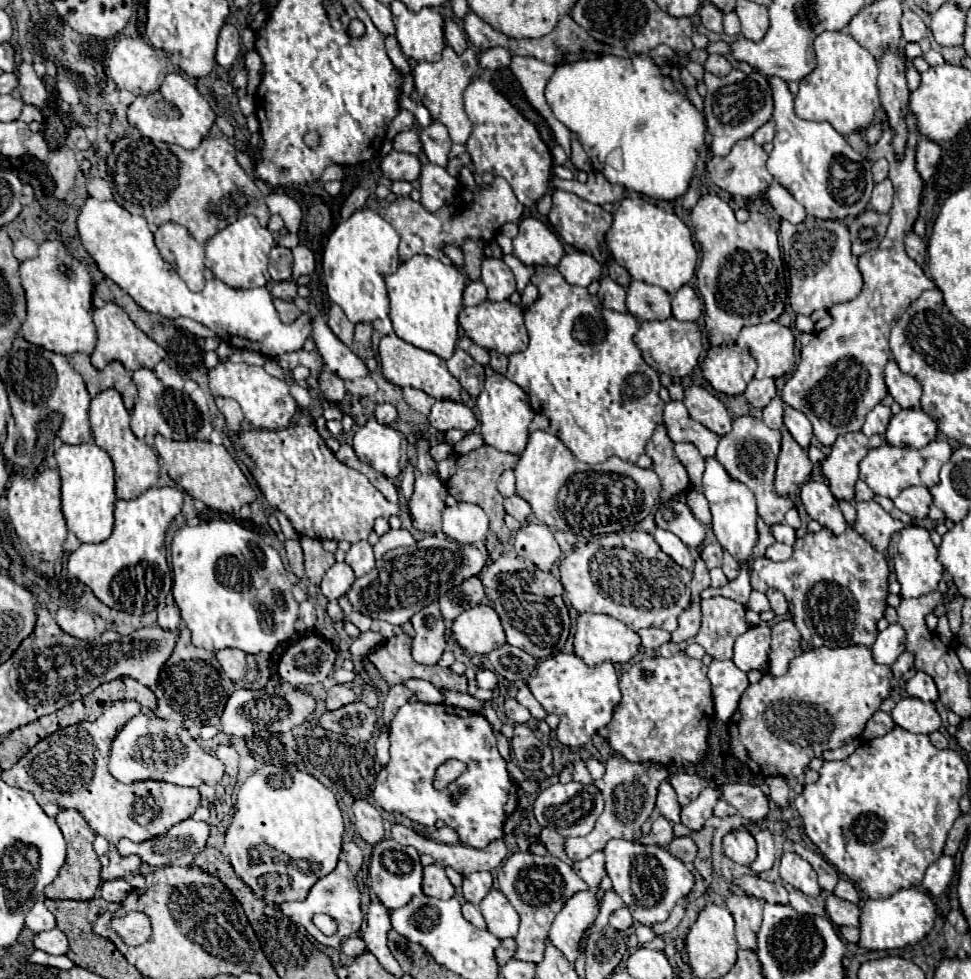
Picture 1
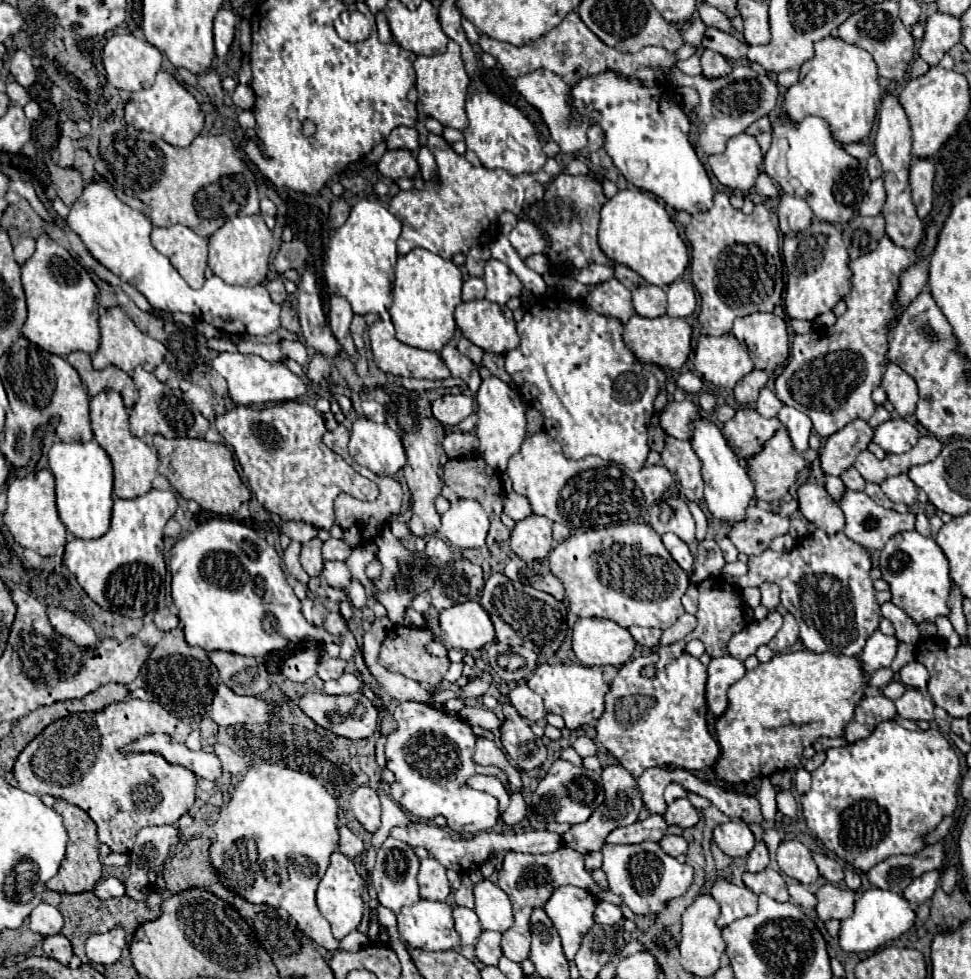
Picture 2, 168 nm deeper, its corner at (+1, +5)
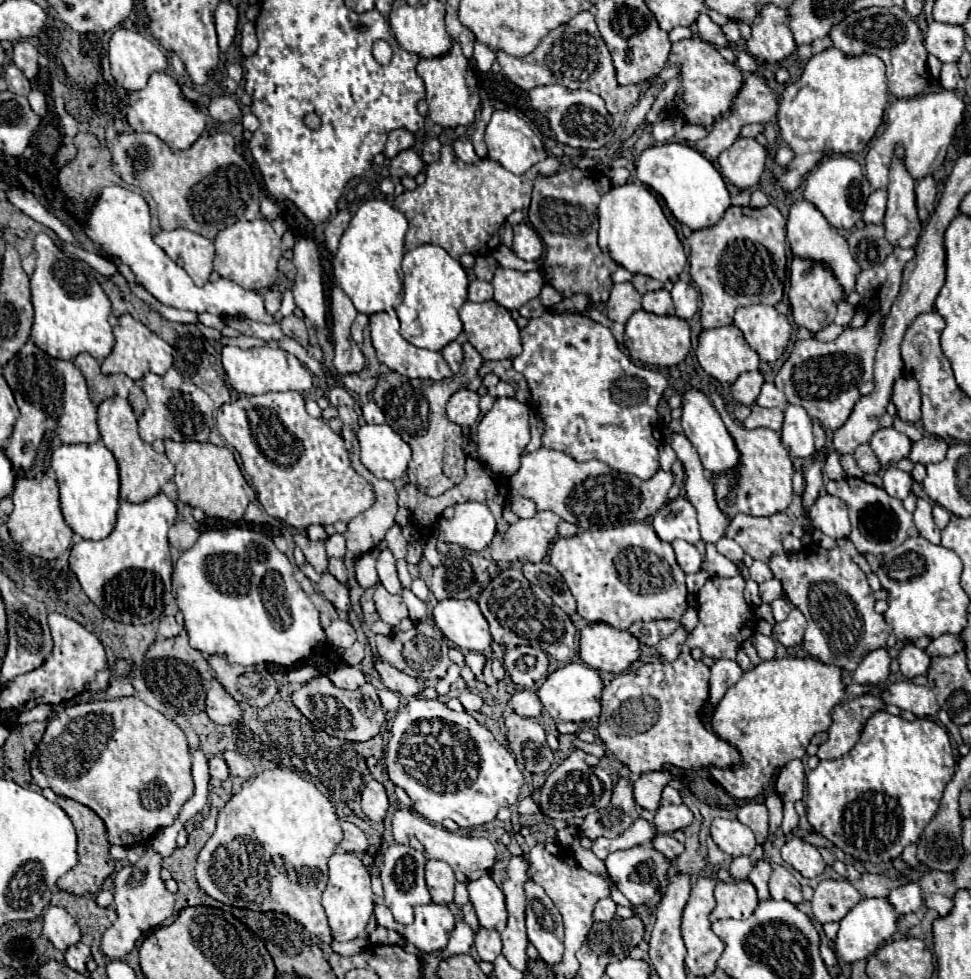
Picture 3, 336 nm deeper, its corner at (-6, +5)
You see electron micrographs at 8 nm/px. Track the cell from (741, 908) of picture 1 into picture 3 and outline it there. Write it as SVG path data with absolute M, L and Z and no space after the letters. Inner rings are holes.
M718 881L714 889L716 909L710 913L710 921L718 919L748 919L758 907L758 895L748 881L724 883Z

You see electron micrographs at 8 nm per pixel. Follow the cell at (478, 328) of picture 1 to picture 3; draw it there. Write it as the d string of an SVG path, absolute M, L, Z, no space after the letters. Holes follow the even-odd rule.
M494 299L484 303L472 303L466 301L460 309L460 319L464 325L464 333L468 335L468 341L478 349L482 359L514 359L518 353L522 353L520 343L520 329L516 321L512 319L508 309L502 309Z

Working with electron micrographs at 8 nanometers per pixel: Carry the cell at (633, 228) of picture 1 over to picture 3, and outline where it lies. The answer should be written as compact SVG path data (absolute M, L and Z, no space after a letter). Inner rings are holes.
M626 183L612 187L598 205L598 245L618 265L632 273L642 273L662 283L674 281L686 267L688 257L676 235L676 229L668 223L662 205L646 185Z

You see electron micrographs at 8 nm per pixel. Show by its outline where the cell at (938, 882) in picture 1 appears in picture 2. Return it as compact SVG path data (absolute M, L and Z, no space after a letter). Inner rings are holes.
M929 871L925 873L923 877L917 877L905 891L903 891L903 897L911 903L911 905L919 905L927 899L931 899L937 883L939 883L939 877L941 873L939 871Z

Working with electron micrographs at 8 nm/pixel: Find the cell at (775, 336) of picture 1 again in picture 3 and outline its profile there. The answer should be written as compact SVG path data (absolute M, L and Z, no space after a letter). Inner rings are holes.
M766 305L740 307L734 315L734 325L766 363L774 363L784 355L792 333L788 317Z

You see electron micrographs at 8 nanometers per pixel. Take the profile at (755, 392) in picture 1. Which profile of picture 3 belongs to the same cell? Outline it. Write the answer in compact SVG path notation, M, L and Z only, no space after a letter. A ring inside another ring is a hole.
M748 371L748 373L742 373L734 385L732 385L732 397L742 403L742 405L754 405L756 399L758 399L758 393L760 393L760 387L764 383L764 375L760 371Z

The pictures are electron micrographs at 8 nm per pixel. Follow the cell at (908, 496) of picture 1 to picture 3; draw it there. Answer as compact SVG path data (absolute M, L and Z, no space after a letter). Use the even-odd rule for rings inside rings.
M890 467L890 469L884 471L882 479L884 479L884 491L890 497L896 497L896 499L902 501L912 493L912 477L906 471Z

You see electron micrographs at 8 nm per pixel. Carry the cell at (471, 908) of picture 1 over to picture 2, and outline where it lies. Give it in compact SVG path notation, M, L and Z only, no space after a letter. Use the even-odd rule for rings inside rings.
M455 907L453 919L455 919L455 931L459 935L459 947L473 947L481 933L481 925L479 925L479 919L475 917L475 911Z

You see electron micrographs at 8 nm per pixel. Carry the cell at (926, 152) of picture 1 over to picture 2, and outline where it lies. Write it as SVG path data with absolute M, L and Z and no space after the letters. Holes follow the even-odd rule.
M913 159L909 181L913 189L913 203L921 219L925 219L933 208L934 177L935 166L929 159Z

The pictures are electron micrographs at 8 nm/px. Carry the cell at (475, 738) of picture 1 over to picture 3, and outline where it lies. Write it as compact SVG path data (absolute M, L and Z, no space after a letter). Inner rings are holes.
M414 697L402 705L392 723L392 735L384 751L384 761L392 783L408 793L414 809L422 817L432 823L452 819L460 829L480 827L494 821L500 807L514 805L518 801L520 789L524 785L524 777L516 765L514 755L504 749L488 729L482 727L472 715L456 713L438 699Z

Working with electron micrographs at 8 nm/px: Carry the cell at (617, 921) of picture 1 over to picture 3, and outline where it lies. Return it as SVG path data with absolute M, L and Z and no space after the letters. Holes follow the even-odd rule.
M610 897L596 903L596 909L594 909L596 921L612 921L614 915L616 915L616 903Z

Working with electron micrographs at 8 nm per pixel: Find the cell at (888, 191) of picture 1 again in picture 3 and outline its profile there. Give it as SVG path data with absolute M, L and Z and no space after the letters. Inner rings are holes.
M876 189L866 201L864 209L864 223L874 223L880 225L886 213L886 189Z

